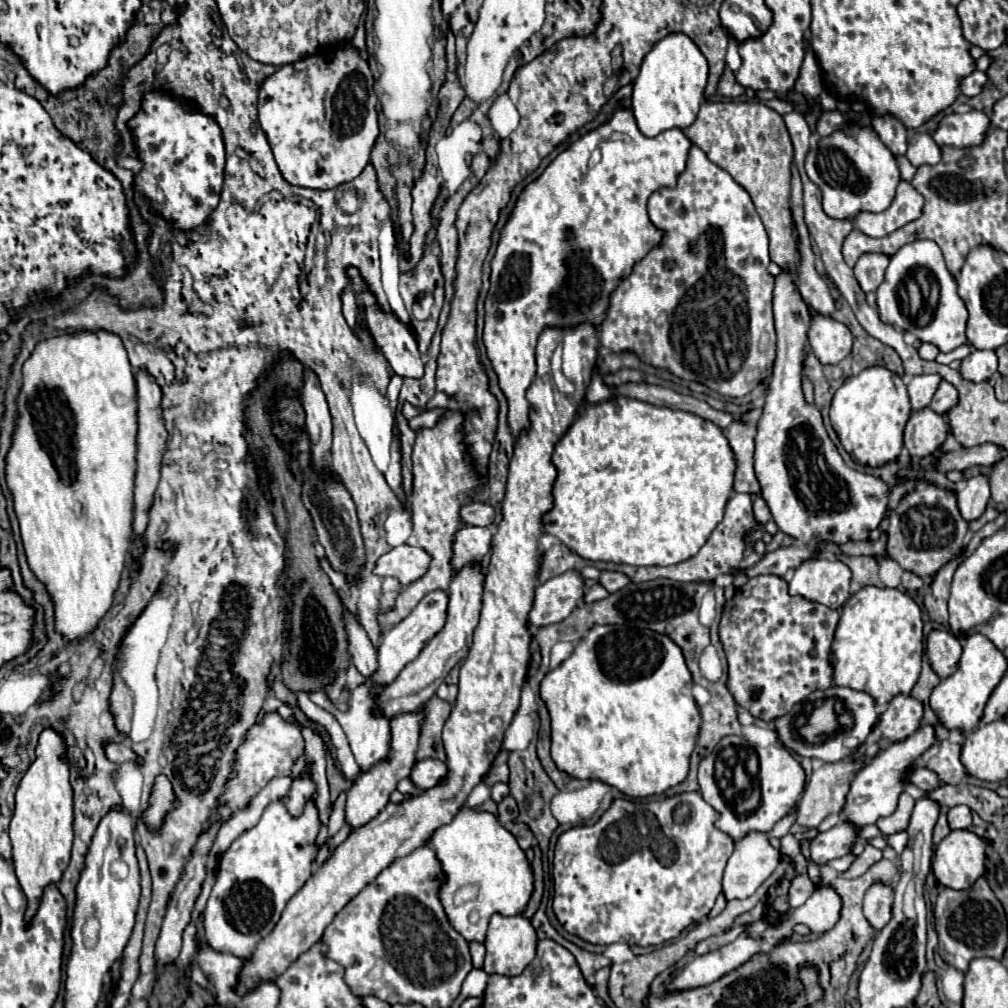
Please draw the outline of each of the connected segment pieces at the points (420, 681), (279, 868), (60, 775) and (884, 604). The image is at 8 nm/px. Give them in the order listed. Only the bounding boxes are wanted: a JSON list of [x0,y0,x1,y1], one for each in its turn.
[[385,564,483,718],[203,796,321,958],[9,728,73,918],[831,586,921,706]]

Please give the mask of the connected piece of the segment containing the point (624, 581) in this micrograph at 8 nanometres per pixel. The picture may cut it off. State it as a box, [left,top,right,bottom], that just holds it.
[599,572,629,592]

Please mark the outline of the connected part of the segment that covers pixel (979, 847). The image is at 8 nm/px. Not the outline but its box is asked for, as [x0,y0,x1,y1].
[933,830,985,890]

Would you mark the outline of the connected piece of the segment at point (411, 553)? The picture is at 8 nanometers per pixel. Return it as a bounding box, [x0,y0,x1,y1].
[373,544,429,586]

